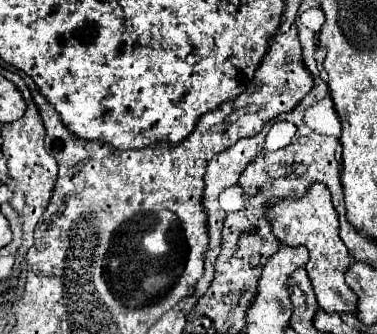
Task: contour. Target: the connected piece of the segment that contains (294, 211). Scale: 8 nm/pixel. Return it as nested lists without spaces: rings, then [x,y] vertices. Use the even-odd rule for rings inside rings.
[[[314,181],[302,197],[270,201],[270,205],[264,207],[264,215],[270,221],[270,227],[280,243],[304,245],[308,249],[310,259],[306,263],[306,271],[312,281],[312,289],[316,293],[320,309],[326,313],[354,313],[358,297],[354,297],[354,291],[346,285],[342,277],[346,265],[350,265],[350,255],[342,239],[338,237],[338,215],[332,207],[328,187],[324,183]]]

